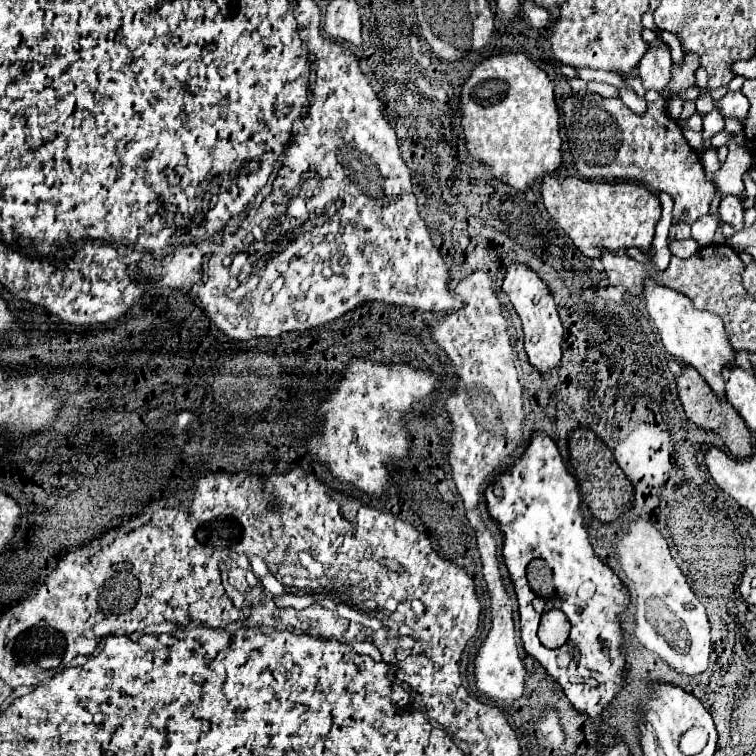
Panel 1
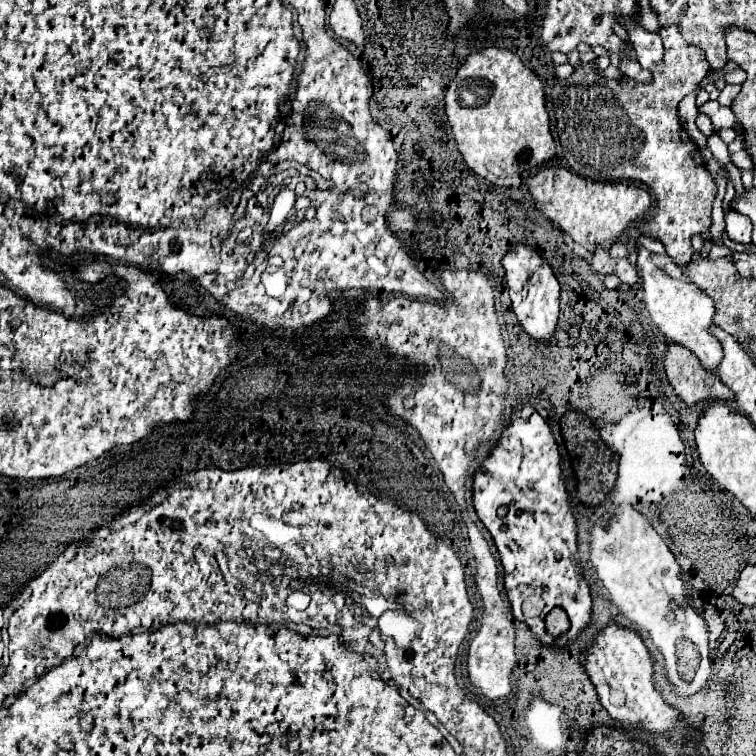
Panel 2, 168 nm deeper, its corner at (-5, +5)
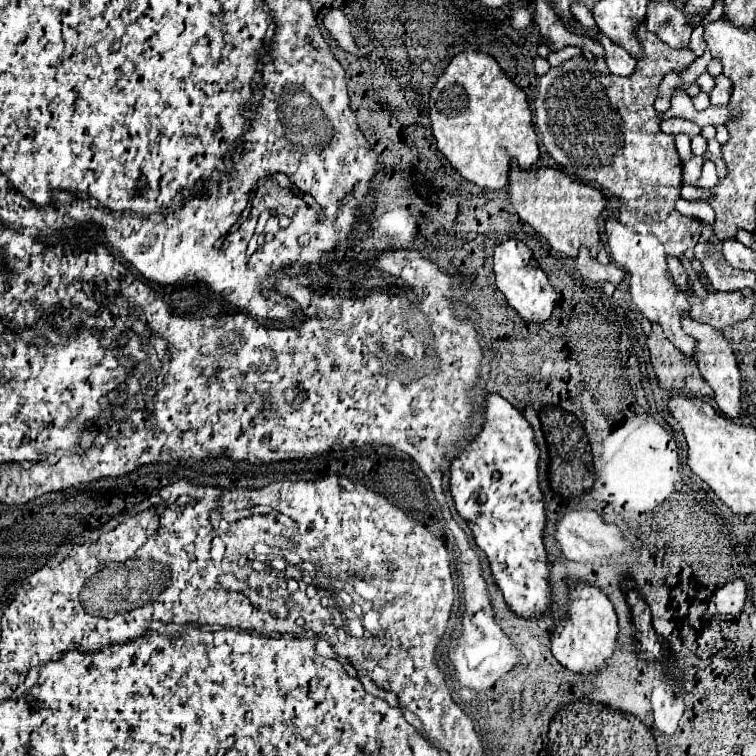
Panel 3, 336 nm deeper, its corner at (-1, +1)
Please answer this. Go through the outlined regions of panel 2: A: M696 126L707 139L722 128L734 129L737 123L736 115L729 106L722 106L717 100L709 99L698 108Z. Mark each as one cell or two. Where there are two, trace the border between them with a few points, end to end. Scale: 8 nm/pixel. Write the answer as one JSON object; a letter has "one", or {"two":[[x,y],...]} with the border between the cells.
{"A":{"two":[[699,113],[703,113],[709,119],[716,131]]}}

